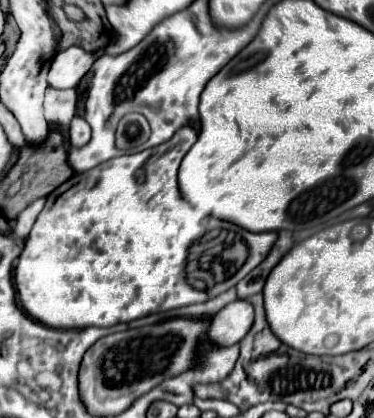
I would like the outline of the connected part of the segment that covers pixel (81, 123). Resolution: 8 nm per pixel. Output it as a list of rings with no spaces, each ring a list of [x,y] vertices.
[[[76,115],[70,125],[70,143],[74,147],[82,147],[86,145],[86,141],[90,141],[90,125],[86,123],[84,117]]]

